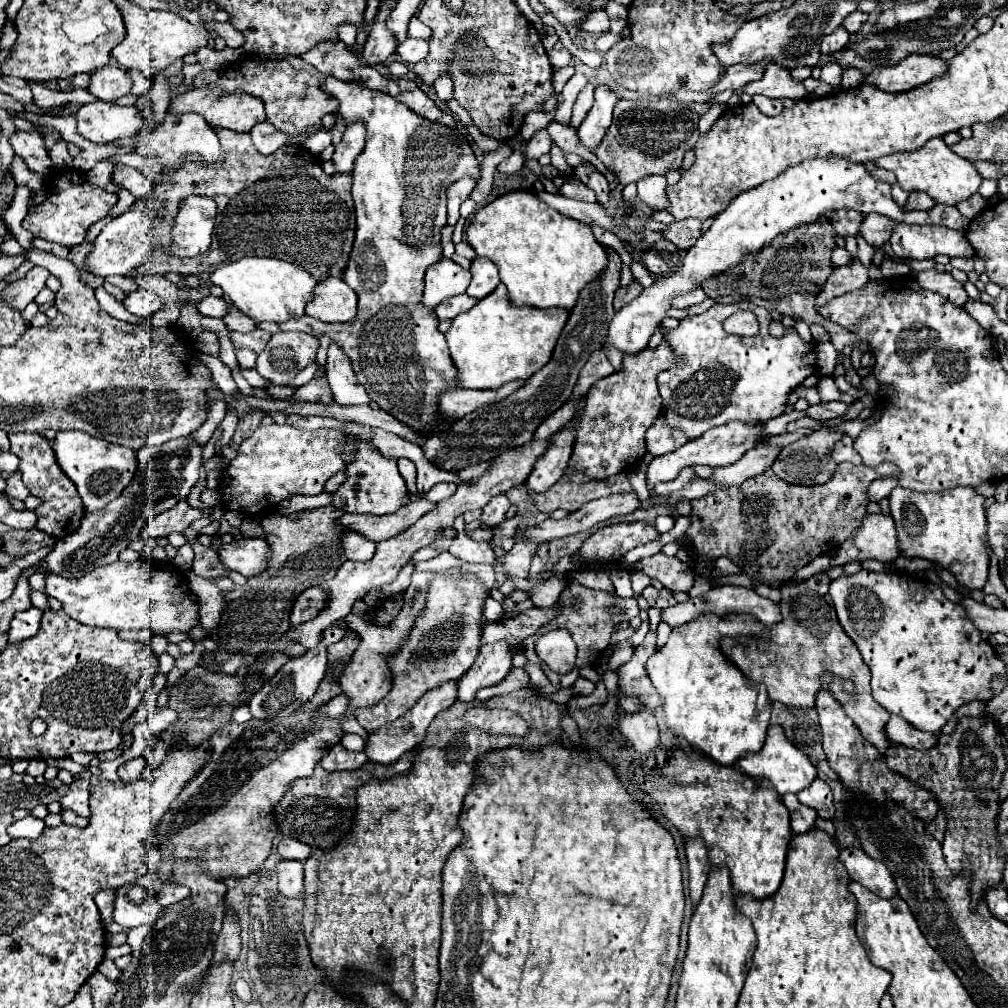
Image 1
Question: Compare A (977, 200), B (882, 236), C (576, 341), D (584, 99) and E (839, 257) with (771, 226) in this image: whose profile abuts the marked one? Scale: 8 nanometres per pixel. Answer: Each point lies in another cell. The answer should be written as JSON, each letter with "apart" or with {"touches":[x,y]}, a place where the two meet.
{"A":{"touches":[961,213]},"B":{"touches":[883,215]},"C":{"touches":[608,329]},"D":"apart","E":"apart"}

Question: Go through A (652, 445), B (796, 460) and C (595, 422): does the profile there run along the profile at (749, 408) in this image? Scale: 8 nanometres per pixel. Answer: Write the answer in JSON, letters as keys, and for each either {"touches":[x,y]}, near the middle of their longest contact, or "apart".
{"A":{"touches":[674,427]},"B":"apart","C":{"touches":[666,370]}}

